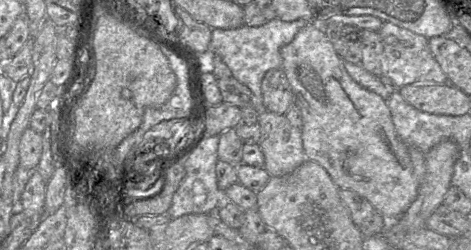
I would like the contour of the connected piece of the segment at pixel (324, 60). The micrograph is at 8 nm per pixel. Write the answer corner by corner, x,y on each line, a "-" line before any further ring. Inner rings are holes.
307,23
289,44
282,47
281,56
294,104
302,113
305,158
323,167
339,189
352,190
367,199
389,223
398,219
416,199
420,182
413,174
408,145
397,135
386,101
352,79
319,23

